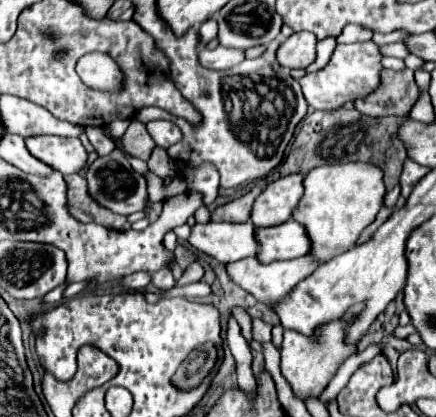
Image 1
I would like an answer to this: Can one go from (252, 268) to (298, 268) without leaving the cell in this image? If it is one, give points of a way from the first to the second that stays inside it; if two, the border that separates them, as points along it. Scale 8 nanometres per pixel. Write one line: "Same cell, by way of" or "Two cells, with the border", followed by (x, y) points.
Same cell, by way of (280, 268)

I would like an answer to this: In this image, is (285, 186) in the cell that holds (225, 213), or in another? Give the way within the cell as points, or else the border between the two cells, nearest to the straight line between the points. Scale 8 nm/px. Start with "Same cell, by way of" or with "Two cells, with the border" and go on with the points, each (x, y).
Two cells, with the border (251, 220), (251, 212), (254, 203), (256, 202), (256, 199), (262, 194), (264, 185)

